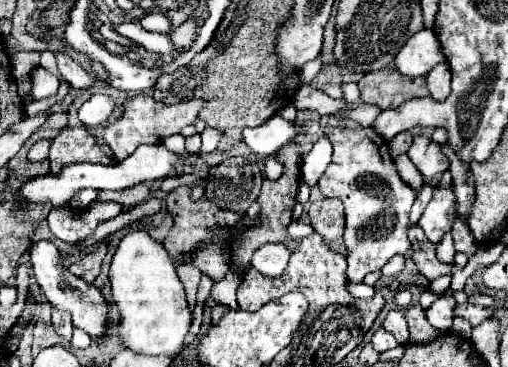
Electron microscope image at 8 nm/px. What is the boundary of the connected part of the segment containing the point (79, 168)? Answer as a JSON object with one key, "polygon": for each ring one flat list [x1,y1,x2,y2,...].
{"polygon":[[141,145,133,155,129,155,125,161,121,161,119,165,93,165,93,163,75,163,75,165,67,165,63,167,63,171,59,175,43,175,43,177,35,177,25,181,21,195,23,199,31,201,31,203,53,203,55,207,67,205,71,201,71,197,85,187,93,187,93,189,125,189,125,187,133,187,137,183,145,183,145,181,155,181,155,179,165,179,171,169,175,169,177,157,167,151,163,145]]}

